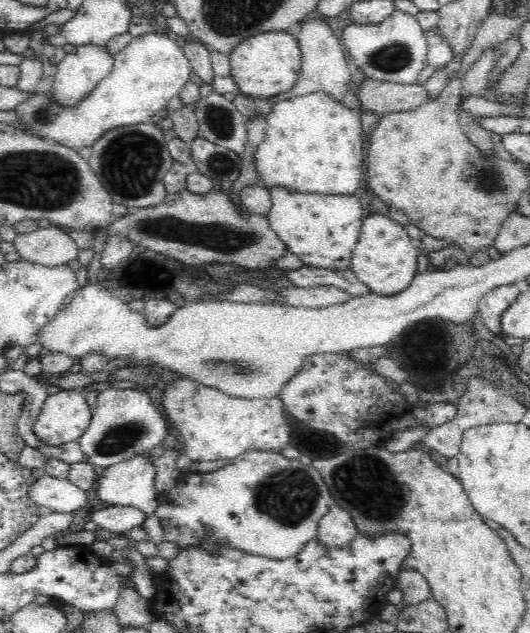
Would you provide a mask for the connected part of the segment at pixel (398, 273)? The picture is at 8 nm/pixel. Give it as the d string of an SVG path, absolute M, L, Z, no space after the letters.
M374 213L361 225L359 240L352 252L351 266L357 279L379 295L394 295L405 290L418 273L419 245L409 237L407 230L389 217Z

